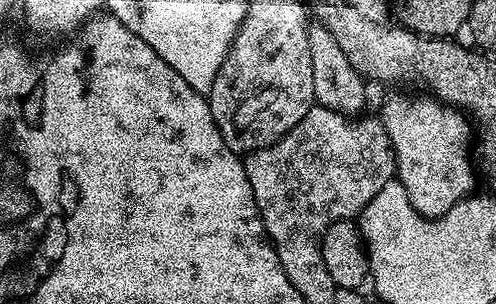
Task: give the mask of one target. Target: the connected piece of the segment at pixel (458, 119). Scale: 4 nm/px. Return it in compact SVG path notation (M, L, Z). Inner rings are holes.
M393 95L382 105L379 118L381 124L387 129L387 137L391 141L395 153L397 162L395 178L401 182L403 189L407 189L407 197L411 201L411 205L415 205L415 209L421 215L436 217L447 213L447 209L454 207L461 199L474 194L476 187L473 186L476 185L477 179L473 176L474 160L473 163L469 160L469 151L471 155L469 138L472 135L474 138L475 131L464 110L451 107L433 97L428 98L412 99L409 95Z

